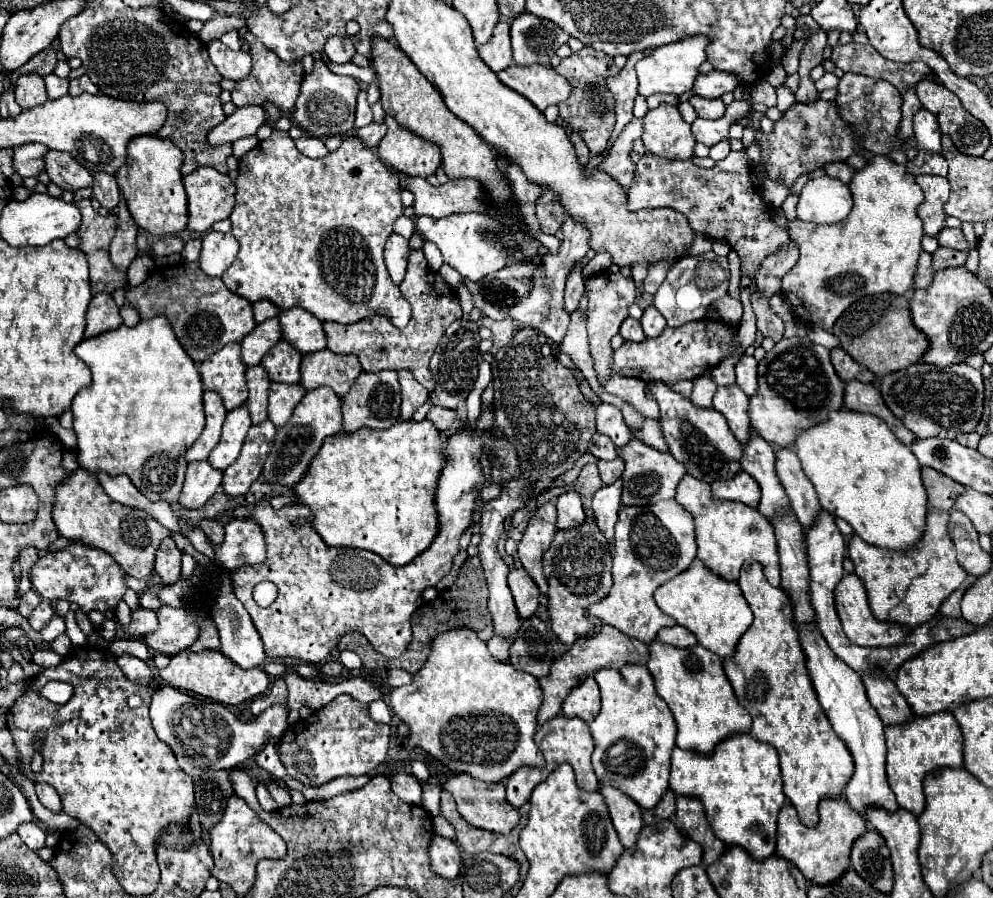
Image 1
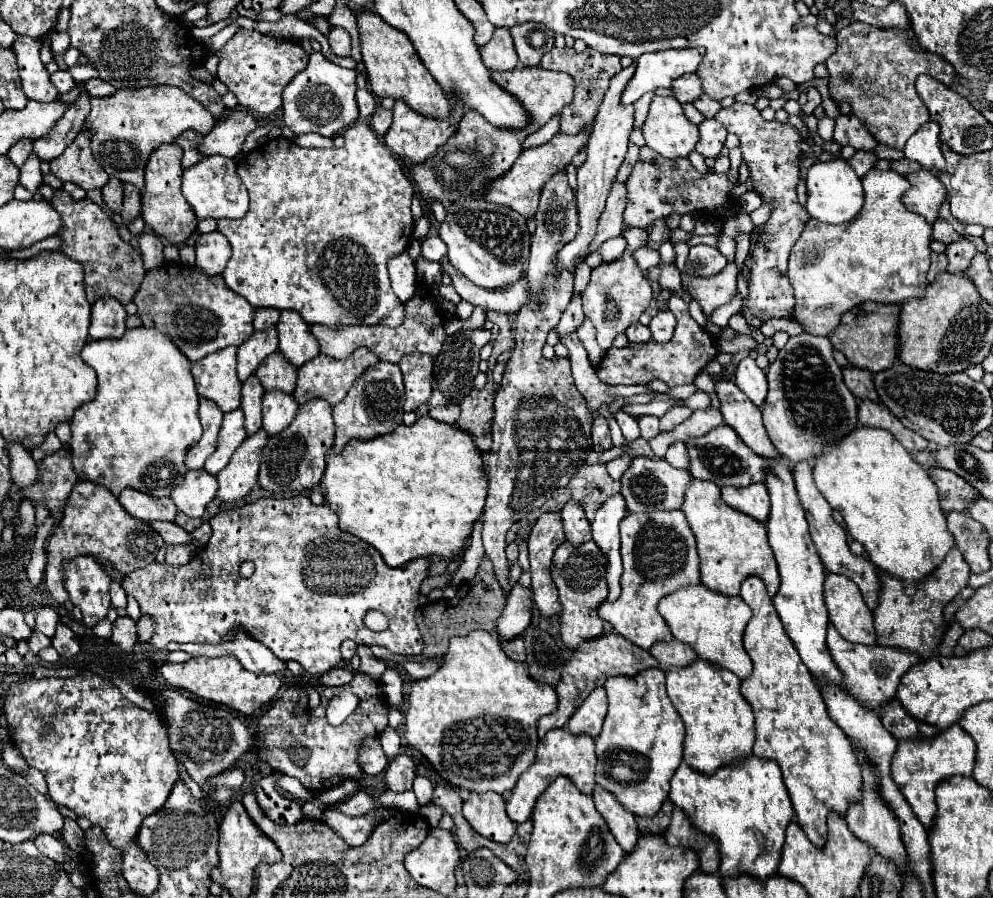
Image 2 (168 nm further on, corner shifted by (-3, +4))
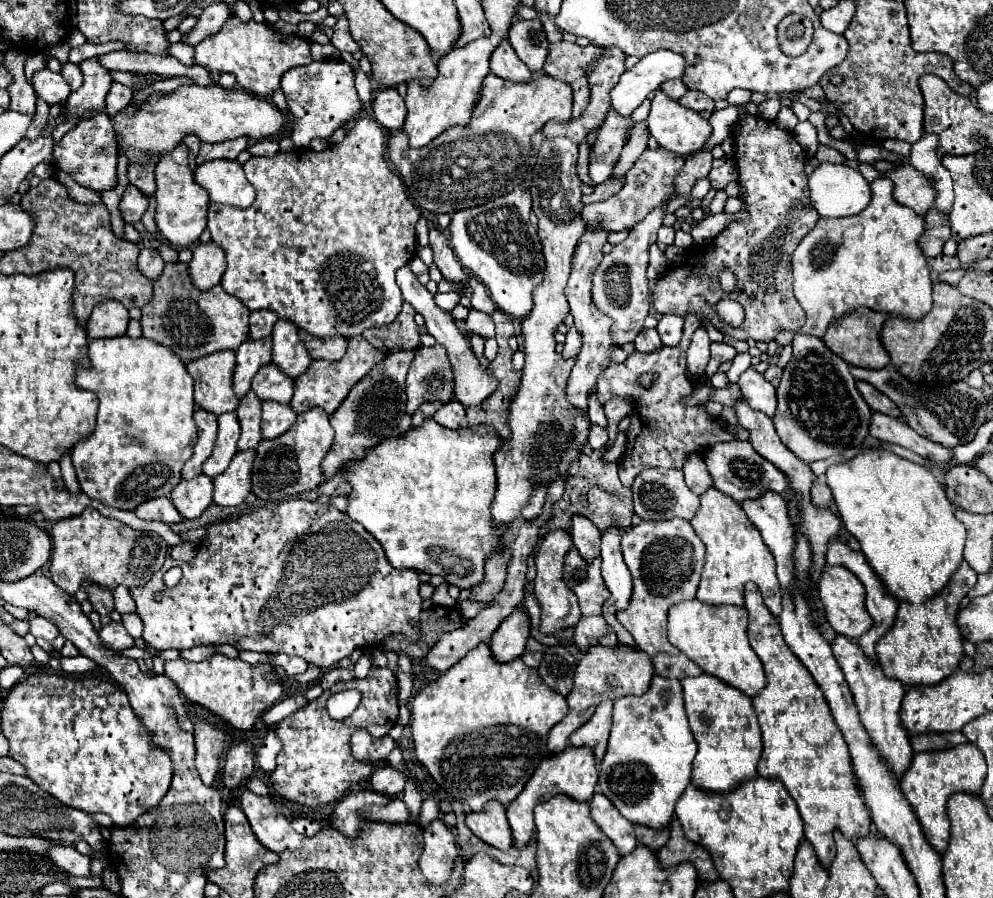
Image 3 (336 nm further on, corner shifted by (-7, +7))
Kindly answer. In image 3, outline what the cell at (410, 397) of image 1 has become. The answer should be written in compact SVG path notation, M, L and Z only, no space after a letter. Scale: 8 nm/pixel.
M436 344L432 348L416 348L414 360L406 378L406 412L414 414L422 402L442 400L450 402L454 398L454 378L448 354L444 346Z

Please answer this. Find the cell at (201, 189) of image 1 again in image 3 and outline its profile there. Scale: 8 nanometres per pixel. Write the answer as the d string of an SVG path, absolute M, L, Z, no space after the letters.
M208 160L194 170L194 182L208 192L214 204L248 208L256 198L238 160Z

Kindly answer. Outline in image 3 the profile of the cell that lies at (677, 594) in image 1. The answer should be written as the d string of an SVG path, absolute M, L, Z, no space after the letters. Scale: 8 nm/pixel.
M698 598L674 604L668 610L668 640L680 648L690 660L694 660L704 672L720 678L722 682L754 696L764 688L766 678L762 662L752 650L748 636L748 610L744 606L714 606L704 604Z

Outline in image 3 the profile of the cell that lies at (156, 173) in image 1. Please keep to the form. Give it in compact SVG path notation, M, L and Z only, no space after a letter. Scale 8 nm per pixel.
M178 144L172 152L164 154L156 164L156 224L158 230L172 246L188 248L192 246L202 230L206 228L206 210L208 210L208 194L204 188L194 184L192 170L188 166L188 148Z

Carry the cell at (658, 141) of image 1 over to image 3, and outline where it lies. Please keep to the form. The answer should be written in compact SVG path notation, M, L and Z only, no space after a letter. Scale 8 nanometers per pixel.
M656 90L654 98L652 98L652 108L648 114L648 128L652 138L666 150L678 154L678 156L688 156L692 152L696 152L698 148L702 148L712 132L708 120L704 120L698 112L684 108L682 104L674 102L672 98L668 98L662 90Z

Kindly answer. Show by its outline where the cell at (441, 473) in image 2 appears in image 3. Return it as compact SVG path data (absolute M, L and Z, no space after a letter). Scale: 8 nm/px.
M426 418L422 426L412 428L392 440L384 440L380 448L372 448L364 460L344 464L342 476L352 486L348 494L346 514L362 524L384 548L394 568L416 568L418 572L444 576L448 584L472 588L484 578L484 562L498 548L504 532L492 530L490 502L496 490L496 470L492 454L500 448L500 438L490 426L448 430L436 420Z

